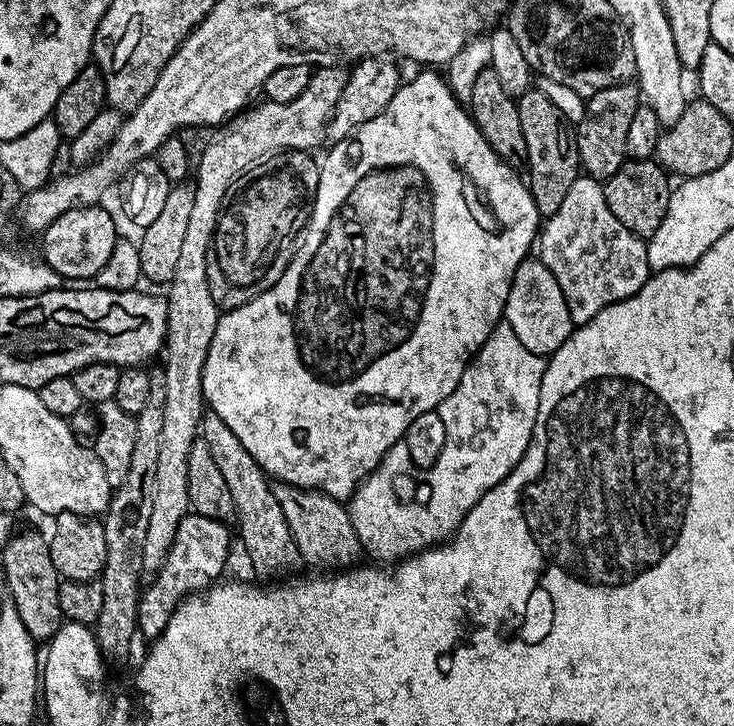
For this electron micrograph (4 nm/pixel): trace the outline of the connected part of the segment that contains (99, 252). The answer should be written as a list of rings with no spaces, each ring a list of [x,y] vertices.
[[[104,206],[90,208],[75,208],[62,214],[48,228],[44,229],[43,263],[68,282],[88,282],[96,277],[98,270],[106,262],[113,241],[108,236],[117,235],[116,228],[112,225],[112,216],[104,209]]]

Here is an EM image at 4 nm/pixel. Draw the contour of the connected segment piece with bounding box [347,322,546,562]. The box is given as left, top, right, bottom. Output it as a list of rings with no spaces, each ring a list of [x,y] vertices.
[[[501,322],[486,338],[480,351],[472,357],[467,370],[462,374],[458,386],[440,404],[438,409],[442,423],[446,426],[446,440],[442,452],[454,454],[454,474],[450,472],[448,462],[440,464],[440,490],[434,490],[434,498],[416,496],[408,488],[406,478],[406,453],[397,446],[388,451],[376,471],[371,472],[352,493],[347,510],[357,531],[363,551],[372,555],[376,562],[399,562],[426,548],[435,548],[453,536],[466,514],[482,498],[482,494],[498,486],[510,474],[512,467],[522,458],[526,446],[532,437],[534,422],[538,414],[540,387],[544,373],[545,357],[531,353],[522,346],[510,325]]]

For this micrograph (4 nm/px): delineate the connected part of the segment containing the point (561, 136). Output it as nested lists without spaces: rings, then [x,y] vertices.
[[[536,86],[523,92],[516,100],[516,105],[518,118],[522,118],[522,135],[526,137],[526,183],[532,192],[534,206],[541,217],[547,218],[558,213],[570,186],[577,176],[581,175],[576,133],[562,111]]]

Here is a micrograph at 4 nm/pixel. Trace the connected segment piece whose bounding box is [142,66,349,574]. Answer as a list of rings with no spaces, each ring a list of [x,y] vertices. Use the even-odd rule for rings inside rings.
[[[340,66],[317,67],[311,73],[304,92],[293,101],[274,102],[265,99],[264,104],[253,103],[245,108],[213,131],[210,146],[206,146],[206,154],[202,154],[199,164],[195,165],[194,206],[190,213],[190,223],[182,241],[178,266],[174,266],[174,278],[166,288],[168,333],[164,336],[162,362],[166,376],[166,408],[162,421],[158,470],[154,481],[154,503],[146,529],[146,547],[142,549],[145,573],[155,574],[160,571],[182,518],[190,512],[186,470],[190,462],[190,446],[194,446],[194,442],[201,435],[200,424],[206,415],[202,374],[216,324],[222,315],[210,294],[210,282],[206,278],[208,248],[212,244],[220,210],[224,206],[230,186],[238,182],[242,174],[246,174],[251,168],[257,168],[280,152],[314,150],[312,148],[319,144],[320,139],[325,139],[328,120],[334,106],[338,106],[338,98],[342,98],[342,90],[348,82],[349,73],[342,69]]]

